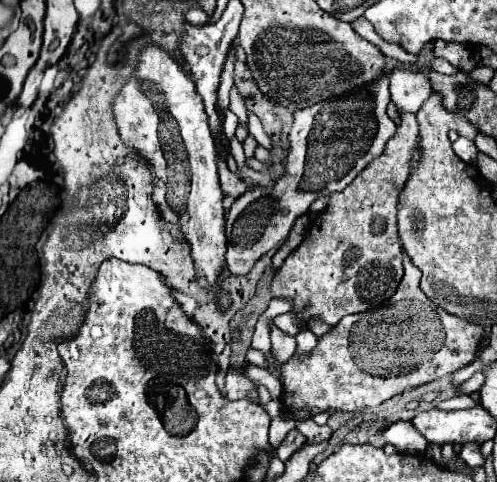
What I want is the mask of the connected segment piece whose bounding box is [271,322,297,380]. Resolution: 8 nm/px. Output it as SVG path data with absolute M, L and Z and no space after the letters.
M271 322L271 342L273 342L273 356L275 356L275 376L281 380L283 376L283 364L289 360L291 354L295 354L295 338L281 332L277 326Z

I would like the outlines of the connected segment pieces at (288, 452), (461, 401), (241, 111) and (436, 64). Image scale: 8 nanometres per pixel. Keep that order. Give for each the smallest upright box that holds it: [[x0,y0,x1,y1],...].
[[275,430,307,462],[435,396,479,410],[231,88,247,126],[431,58,460,75]]

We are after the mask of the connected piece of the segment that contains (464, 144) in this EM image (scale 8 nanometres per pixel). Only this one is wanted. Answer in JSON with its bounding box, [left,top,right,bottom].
[453,136,477,164]

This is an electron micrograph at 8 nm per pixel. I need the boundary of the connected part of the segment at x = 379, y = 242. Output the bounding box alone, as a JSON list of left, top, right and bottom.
[271,112,419,332]

